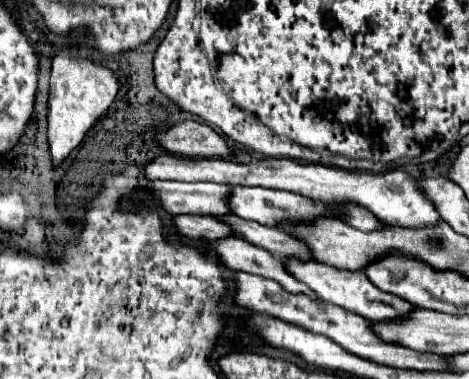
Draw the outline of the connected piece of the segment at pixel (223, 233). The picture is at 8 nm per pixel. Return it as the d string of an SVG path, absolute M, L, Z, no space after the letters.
M176 216L174 224L178 228L178 234L184 238L194 238L194 240L222 240L234 236L234 230L230 228L228 222L222 222L220 218L214 216Z

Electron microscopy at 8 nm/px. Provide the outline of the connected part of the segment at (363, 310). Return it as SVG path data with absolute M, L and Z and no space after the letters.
M286 260L286 262L288 262L288 270L292 270L292 276L300 278L300 282L304 282L310 290L314 290L320 300L348 308L348 310L356 310L356 314L360 314L372 322L398 320L398 318L404 318L406 314L410 314L414 310L414 306L408 300L376 288L364 272L338 270L334 266L320 264L320 262L296 262L296 260Z

